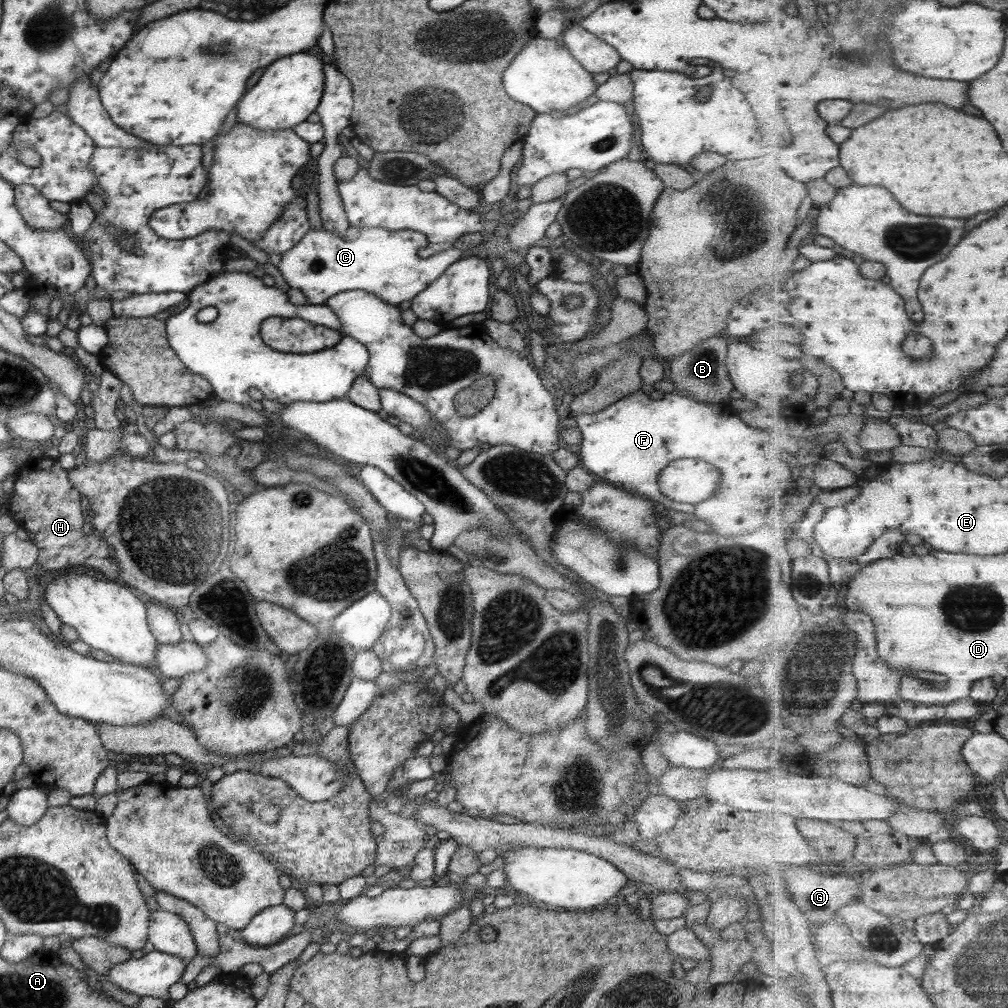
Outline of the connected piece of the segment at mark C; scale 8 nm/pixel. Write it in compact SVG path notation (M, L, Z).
M321 226L318 230L309 229L293 248L281 254L276 267L289 287L302 292L306 304L320 305L344 291L365 291L397 306L425 290L452 262L471 255L477 257L477 248L459 250L451 247L427 256L421 252L422 237L412 231L389 232L383 228L349 226L345 236L340 236L329 234Z

